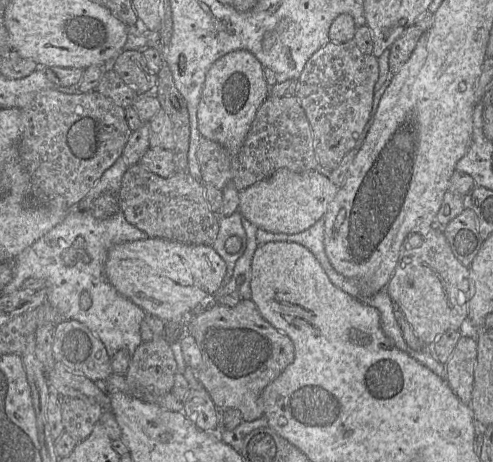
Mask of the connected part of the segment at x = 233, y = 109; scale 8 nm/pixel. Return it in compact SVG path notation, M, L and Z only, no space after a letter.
M247 50L229 52L206 73L198 106L198 130L203 138L218 143L230 154L237 154L250 130L256 112L270 95L261 62Z

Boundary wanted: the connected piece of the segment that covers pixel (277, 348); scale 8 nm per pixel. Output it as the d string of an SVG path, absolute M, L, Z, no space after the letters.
M241 299L234 307L215 305L190 320L188 333L195 338L203 359L193 372L215 406L238 409L246 422L261 418L264 388L294 360L292 340L262 317L252 299Z

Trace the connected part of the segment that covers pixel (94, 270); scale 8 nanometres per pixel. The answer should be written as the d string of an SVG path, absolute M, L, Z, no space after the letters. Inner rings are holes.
M72 209L61 223L12 260L13 277L2 294L20 290L28 278L43 279L46 283L48 303L60 313L63 319L76 320L84 324L101 340L110 357L120 349L127 349L132 356L142 343L140 325L146 312L117 292L106 277L105 263L108 251L113 246L147 238L149 236L144 231L126 220L122 210L108 219L100 220L87 211ZM58 239L63 239L69 247L77 249L75 265L67 266L64 263L63 248L58 243ZM84 291L89 292L92 297L92 305L88 310L80 307L80 296Z

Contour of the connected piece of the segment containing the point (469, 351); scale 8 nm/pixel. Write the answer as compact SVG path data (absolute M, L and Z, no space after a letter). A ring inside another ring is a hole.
M461 336L453 354L445 364L450 388L460 401L467 405L470 405L472 400L477 356L477 339Z

